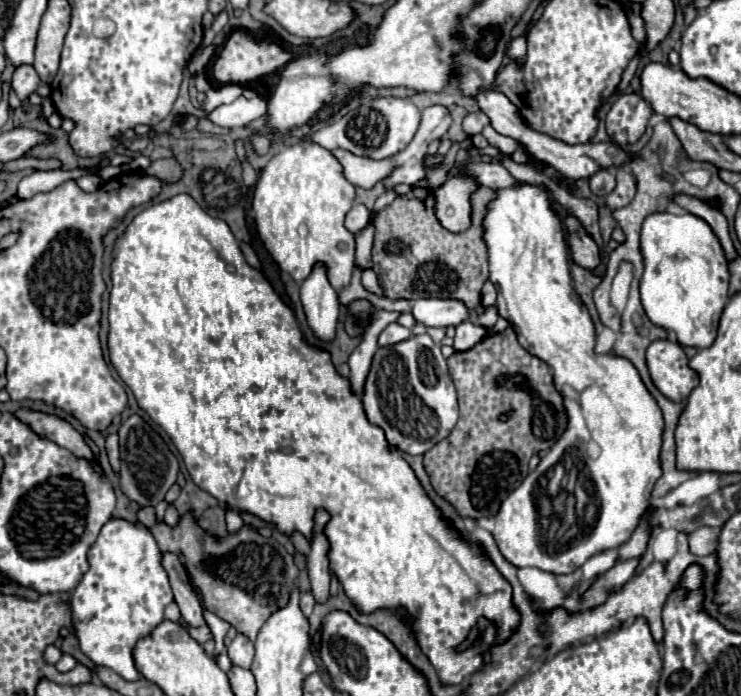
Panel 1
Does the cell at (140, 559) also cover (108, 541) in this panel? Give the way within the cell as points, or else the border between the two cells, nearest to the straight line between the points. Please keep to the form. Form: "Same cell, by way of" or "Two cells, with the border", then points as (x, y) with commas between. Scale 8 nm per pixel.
Same cell, by way of (121, 555)

